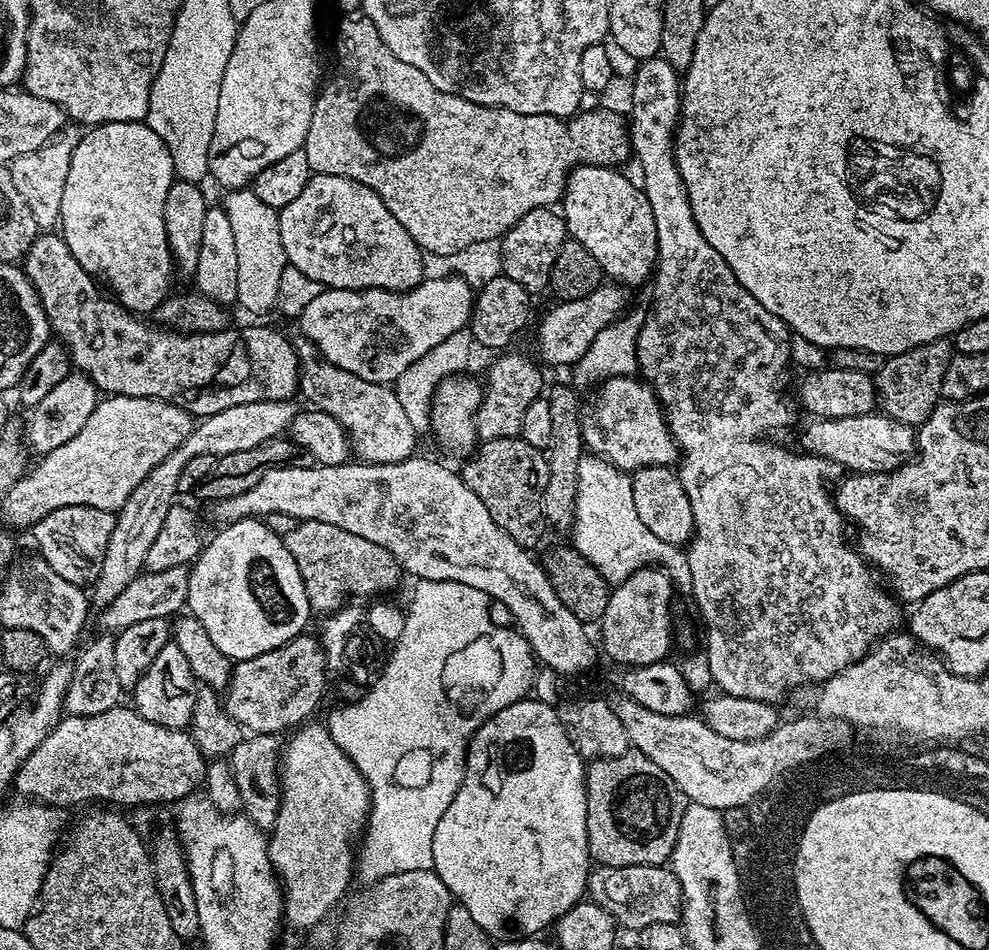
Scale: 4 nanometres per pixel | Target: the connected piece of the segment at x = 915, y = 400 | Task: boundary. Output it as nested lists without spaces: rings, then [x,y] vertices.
[[[945,338],[887,357],[882,370],[878,370],[874,377],[878,404],[883,415],[903,424],[924,424],[936,405],[941,403],[942,378],[946,378],[946,366],[950,366],[953,355],[953,341]]]

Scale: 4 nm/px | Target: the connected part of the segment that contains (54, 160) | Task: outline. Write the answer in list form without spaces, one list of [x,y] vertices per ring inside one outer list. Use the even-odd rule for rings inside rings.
[[[65,123],[53,140],[38,146],[38,150],[30,150],[30,154],[18,154],[18,158],[8,164],[14,186],[18,186],[18,194],[26,198],[26,206],[30,206],[30,214],[34,214],[37,229],[52,230],[60,223],[62,193],[66,191],[66,178],[70,175],[70,158],[74,158],[74,150],[78,142],[82,142],[85,131],[83,124]]]

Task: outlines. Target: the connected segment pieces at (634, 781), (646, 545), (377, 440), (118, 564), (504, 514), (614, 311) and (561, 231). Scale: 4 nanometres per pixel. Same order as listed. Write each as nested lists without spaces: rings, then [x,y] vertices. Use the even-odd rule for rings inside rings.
[[[630,750],[614,758],[591,761],[585,769],[585,784],[588,855],[597,865],[609,868],[671,861],[682,814],[690,802],[662,766],[650,762],[646,754]]]
[[[585,454],[578,466],[578,494],[571,536],[571,547],[582,554],[586,562],[600,569],[609,586],[623,583],[635,571],[656,566],[658,561],[664,560],[664,552],[676,556],[677,545],[662,542],[662,538],[657,538],[642,523],[642,518],[638,518],[631,475],[615,468],[600,454]]]
[[[302,335],[295,337],[296,356],[300,359],[299,395],[309,400],[311,407],[318,412],[330,414],[348,435],[351,451],[357,461],[365,464],[393,464],[408,459],[417,451],[418,429],[410,426],[410,418],[398,403],[395,387],[386,384],[366,382],[342,366],[321,357],[320,351]]]
[[[292,400],[243,403],[205,417],[193,427],[186,441],[138,484],[137,489],[130,494],[117,513],[114,531],[110,534],[109,545],[106,546],[101,573],[90,590],[90,602],[95,609],[103,610],[145,569],[146,553],[162,530],[169,510],[175,507],[175,498],[179,495],[178,480],[182,476],[183,467],[200,454],[214,454],[219,458],[226,454],[250,450],[261,442],[283,435],[296,417],[298,408],[294,405]]]
[[[519,436],[494,438],[483,441],[463,462],[462,475],[466,486],[482,498],[490,518],[518,546],[532,550],[546,533],[546,521],[542,514],[542,490],[546,490],[548,481],[548,458],[541,449],[530,446],[530,442]]]
[[[606,282],[594,289],[586,298],[559,301],[543,318],[538,330],[539,359],[552,366],[572,366],[590,348],[594,338],[604,327],[621,317],[630,302],[625,287]]]
[[[551,207],[535,208],[530,214],[523,216],[509,232],[500,240],[502,252],[502,272],[518,286],[522,286],[529,294],[536,294],[549,287],[554,258],[558,258],[558,250],[562,250],[564,241],[569,239],[568,225],[559,211]]]

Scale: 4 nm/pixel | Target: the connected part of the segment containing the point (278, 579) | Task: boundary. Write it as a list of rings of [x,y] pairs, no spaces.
[[[260,518],[239,520],[233,524],[226,524],[219,531],[220,533],[209,544],[207,541],[201,547],[199,556],[196,557],[191,565],[190,582],[188,583],[188,603],[186,605],[187,611],[191,616],[198,618],[202,630],[206,630],[206,634],[210,634],[210,642],[214,642],[214,646],[218,646],[218,650],[222,650],[222,654],[226,654],[235,662],[246,658],[254,658],[258,654],[266,654],[266,650],[274,650],[278,646],[290,642],[295,636],[301,635],[307,629],[304,627],[308,624],[308,616],[311,617],[313,615],[313,610],[306,598],[306,586],[302,582],[302,574],[298,574],[298,562],[294,562],[294,554],[290,554],[290,550],[284,545],[284,537],[274,534],[274,530],[266,527],[263,519]]]

